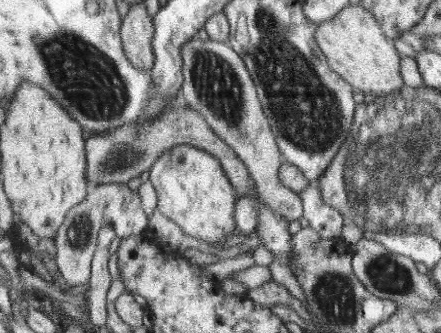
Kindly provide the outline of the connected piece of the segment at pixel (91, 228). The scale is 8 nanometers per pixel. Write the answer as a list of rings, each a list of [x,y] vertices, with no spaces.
[[[102,183],[95,185],[90,194],[66,215],[65,222],[55,236],[57,250],[55,263],[70,286],[89,282],[92,275],[92,261],[98,248],[98,231],[110,223],[119,238],[134,236],[148,229],[148,218],[141,205],[139,192],[131,190],[127,183]]]

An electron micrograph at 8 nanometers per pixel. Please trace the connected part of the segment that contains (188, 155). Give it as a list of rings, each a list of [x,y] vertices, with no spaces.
[[[178,144],[164,151],[150,167],[149,181],[157,194],[157,208],[174,221],[186,236],[204,240],[208,244],[224,244],[228,236],[239,232],[234,220],[236,196],[221,161],[213,153],[190,144]]]

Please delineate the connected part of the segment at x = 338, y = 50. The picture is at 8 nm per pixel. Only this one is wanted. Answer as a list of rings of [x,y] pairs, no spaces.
[[[359,4],[346,6],[335,18],[317,27],[316,40],[333,71],[353,84],[354,88],[385,97],[405,85],[400,73],[401,54],[384,36],[382,25],[369,9]]]

